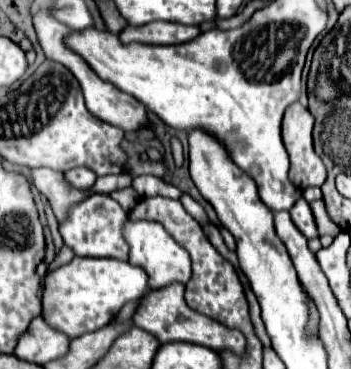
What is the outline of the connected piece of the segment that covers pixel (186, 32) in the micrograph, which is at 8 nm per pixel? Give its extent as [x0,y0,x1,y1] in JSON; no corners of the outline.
[119,21,201,45]

